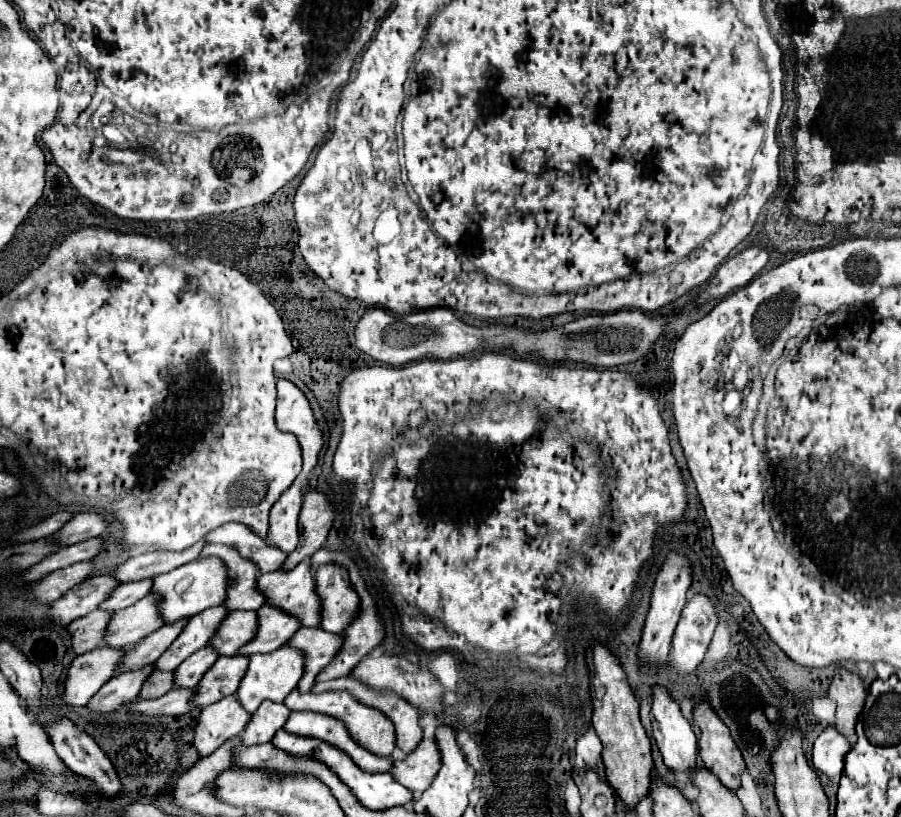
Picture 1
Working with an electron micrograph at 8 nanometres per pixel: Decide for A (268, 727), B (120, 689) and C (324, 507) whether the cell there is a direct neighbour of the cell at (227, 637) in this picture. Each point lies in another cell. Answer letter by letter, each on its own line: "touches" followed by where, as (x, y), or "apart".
A: apart
B: apart
C: apart

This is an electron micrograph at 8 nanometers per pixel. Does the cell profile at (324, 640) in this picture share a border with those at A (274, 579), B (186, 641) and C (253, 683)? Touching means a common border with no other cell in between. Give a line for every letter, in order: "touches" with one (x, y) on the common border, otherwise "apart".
A: touches (309, 626)
B: apart
C: touches (303, 659)

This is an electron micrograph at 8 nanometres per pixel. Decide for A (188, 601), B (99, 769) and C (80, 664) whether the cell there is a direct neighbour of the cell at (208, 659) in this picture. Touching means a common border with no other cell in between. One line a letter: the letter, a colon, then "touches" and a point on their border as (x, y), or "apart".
A: apart
B: apart
C: apart

